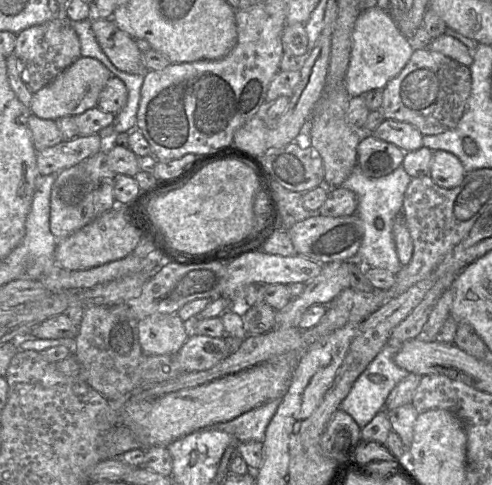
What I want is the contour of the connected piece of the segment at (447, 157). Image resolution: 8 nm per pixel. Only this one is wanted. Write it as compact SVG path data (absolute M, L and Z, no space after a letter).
M443 150L432 151L429 176L437 185L446 189L454 188L462 182L465 173L455 155Z

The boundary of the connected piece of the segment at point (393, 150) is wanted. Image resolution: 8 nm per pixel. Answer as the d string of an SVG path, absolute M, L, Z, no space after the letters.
M373 135L361 138L357 146L357 165L366 177L380 178L401 166L405 152Z

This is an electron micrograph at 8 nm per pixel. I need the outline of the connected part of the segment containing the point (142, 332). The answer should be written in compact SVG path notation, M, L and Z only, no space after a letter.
M155 313L138 321L138 339L148 355L175 355L188 338L177 314Z

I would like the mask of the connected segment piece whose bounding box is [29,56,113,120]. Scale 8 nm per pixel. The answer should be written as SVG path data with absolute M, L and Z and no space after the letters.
M80 56L49 84L33 93L29 109L35 116L47 120L78 116L88 109L97 107L99 95L112 75L99 60Z

